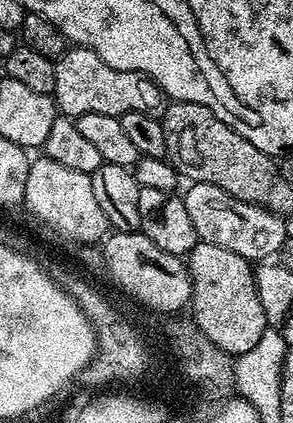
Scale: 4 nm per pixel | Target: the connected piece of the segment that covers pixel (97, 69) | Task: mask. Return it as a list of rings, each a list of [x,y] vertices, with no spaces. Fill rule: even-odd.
[[[68,47],[55,60],[57,82],[53,99],[55,107],[64,116],[76,117],[81,114],[109,114],[124,116],[130,112],[144,112],[150,116],[162,113],[165,97],[159,85],[141,72],[117,70],[101,59],[92,48]]]

